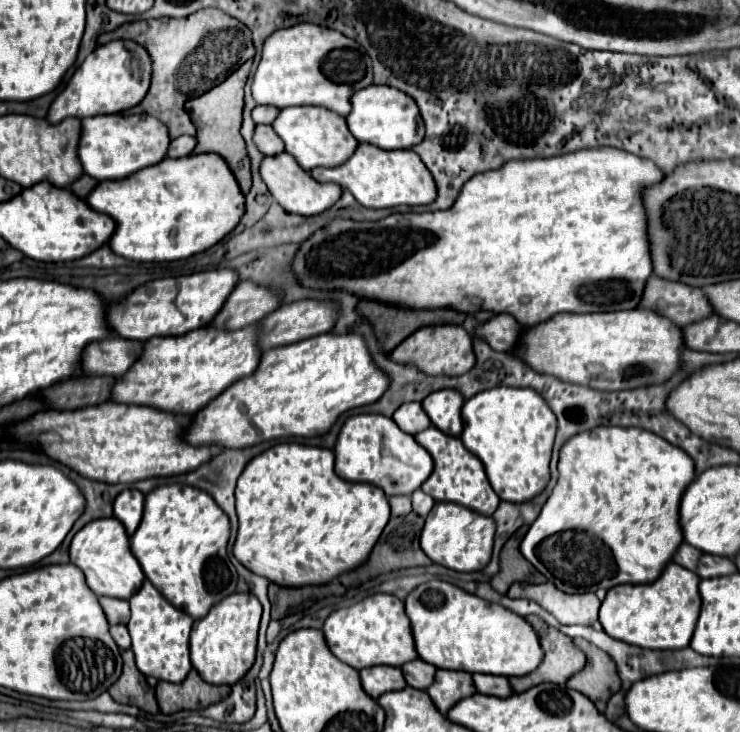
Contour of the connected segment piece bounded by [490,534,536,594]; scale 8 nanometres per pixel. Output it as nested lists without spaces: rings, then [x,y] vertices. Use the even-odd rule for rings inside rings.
[[[514,534],[514,538],[510,538],[506,542],[506,546],[502,548],[500,572],[490,580],[490,584],[496,592],[506,594],[510,584],[514,584],[514,582],[532,582],[536,578],[534,566],[530,566],[526,562],[526,558],[522,558],[522,554],[520,554],[522,536],[524,534]]]

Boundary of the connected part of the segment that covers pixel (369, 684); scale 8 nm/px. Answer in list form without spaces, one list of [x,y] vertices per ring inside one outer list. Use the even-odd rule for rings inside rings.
[[[372,666],[360,672],[362,686],[372,698],[380,698],[384,692],[394,692],[406,688],[406,680],[400,668],[392,666]]]

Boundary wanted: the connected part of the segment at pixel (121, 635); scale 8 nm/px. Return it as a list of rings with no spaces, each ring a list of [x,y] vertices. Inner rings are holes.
[[[110,626],[110,634],[112,634],[114,642],[122,650],[128,650],[130,648],[130,634],[128,634],[128,628],[126,626]]]

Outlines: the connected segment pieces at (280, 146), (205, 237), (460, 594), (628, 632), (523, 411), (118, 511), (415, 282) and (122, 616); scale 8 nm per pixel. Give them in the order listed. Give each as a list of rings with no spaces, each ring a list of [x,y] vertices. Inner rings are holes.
[[[258,124],[256,132],[254,132],[254,142],[266,156],[274,156],[274,154],[284,152],[284,142],[282,142],[282,138],[278,138],[278,134],[274,134],[272,126]]]
[[[220,154],[164,158],[160,164],[142,168],[124,180],[96,184],[96,178],[82,174],[70,190],[78,198],[92,192],[86,198],[90,208],[108,214],[118,224],[110,248],[136,262],[170,262],[204,252],[230,234],[246,210],[242,190]]]
[[[432,580],[418,586],[406,598],[406,614],[412,622],[418,656],[436,668],[526,676],[542,662],[538,636],[522,616],[468,594],[454,584]]]
[[[670,562],[662,576],[650,584],[620,584],[608,590],[602,608],[600,624],[604,632],[616,640],[652,648],[652,650],[678,650],[686,648],[692,640],[694,626],[700,614],[700,578],[696,572]]]
[[[498,386],[470,398],[462,408],[464,432],[460,440],[476,454],[500,500],[522,504],[538,496],[550,480],[550,454],[556,418],[546,400],[530,388]]]
[[[128,488],[114,500],[114,516],[124,524],[128,536],[132,536],[142,520],[144,494],[136,488]]]
[[[592,148],[592,150],[578,150],[562,156],[552,156],[552,158],[532,158],[532,160],[510,160],[506,166],[490,172],[482,172],[474,178],[470,178],[454,206],[450,210],[440,210],[440,212],[408,212],[408,214],[390,214],[382,220],[370,222],[370,220],[344,220],[336,218],[330,222],[330,226],[324,226],[322,230],[316,230],[306,238],[298,252],[294,254],[294,260],[290,264],[296,280],[304,288],[314,288],[314,290],[344,290],[348,294],[354,294],[356,298],[378,298],[378,302],[394,302],[396,306],[410,306],[414,310],[424,310],[430,306],[432,310],[438,310],[438,306],[454,306],[458,312],[464,314],[474,314],[480,310],[486,312],[506,312],[522,326],[534,326],[558,312],[612,312],[612,310],[630,310],[636,308],[646,280],[652,274],[652,262],[650,262],[650,244],[648,244],[648,234],[646,234],[646,212],[642,206],[642,190],[650,184],[656,184],[664,178],[662,170],[640,156],[634,156],[626,150],[618,148]]]
[[[98,598],[100,600],[100,606],[108,618],[110,624],[128,624],[130,620],[130,606],[126,600],[120,600],[120,598]]]

